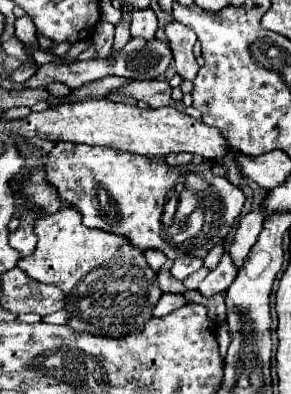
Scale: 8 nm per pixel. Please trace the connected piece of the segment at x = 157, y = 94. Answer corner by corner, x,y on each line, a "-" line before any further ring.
146,80
146,82
130,82
126,86
120,86
116,88
116,94
120,96
132,96
134,100
144,100
148,102
150,108
162,108
162,106
172,106
176,108
178,112
184,112
196,120
200,120
200,114
198,110
192,106
192,108
186,108
182,102
174,102
172,100
172,90
168,86
166,80

